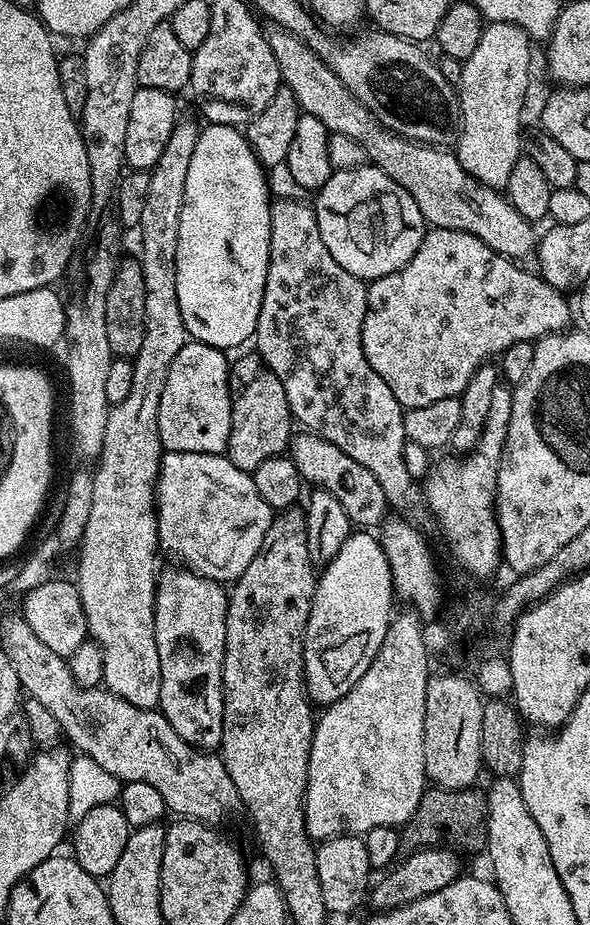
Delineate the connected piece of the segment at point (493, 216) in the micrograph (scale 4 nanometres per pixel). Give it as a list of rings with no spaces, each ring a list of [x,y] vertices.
[[[271,25],[265,36],[274,50],[274,62],[278,62],[283,87],[292,91],[301,113],[318,118],[318,122],[322,122],[331,134],[346,134],[346,138],[354,138],[354,142],[362,146],[365,157],[387,176],[394,178],[394,182],[398,182],[398,186],[402,186],[402,190],[418,202],[425,225],[474,234],[486,242],[490,250],[517,262],[537,251],[538,232],[532,229],[535,228],[533,221],[522,218],[503,191],[479,184],[473,176],[466,174],[455,151],[444,146],[415,144],[413,140],[384,128],[374,114],[370,114],[370,110],[366,110],[366,106],[362,106],[362,102],[346,90],[324,60],[296,35]]]

